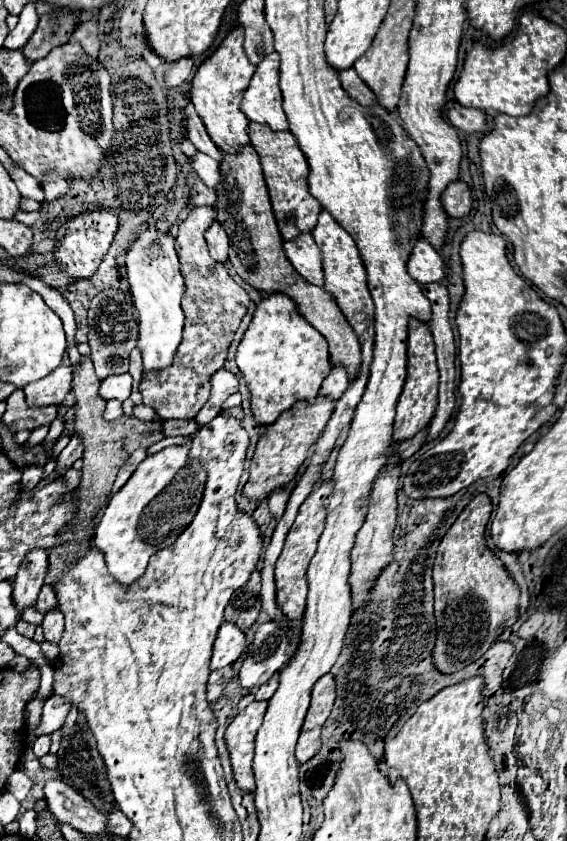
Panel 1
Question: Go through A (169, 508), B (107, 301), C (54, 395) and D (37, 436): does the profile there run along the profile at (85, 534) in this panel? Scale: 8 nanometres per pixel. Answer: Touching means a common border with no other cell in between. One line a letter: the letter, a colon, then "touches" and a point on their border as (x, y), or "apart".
A: touches (99, 518)
B: touches (94, 369)
C: touches (72, 379)
D: apart

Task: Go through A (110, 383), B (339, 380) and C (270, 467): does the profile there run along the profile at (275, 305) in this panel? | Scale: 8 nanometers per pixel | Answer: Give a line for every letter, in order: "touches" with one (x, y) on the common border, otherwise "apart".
A: apart
B: touches (323, 381)
C: touches (288, 409)

